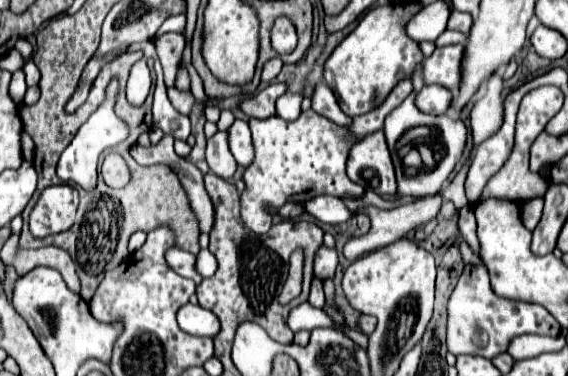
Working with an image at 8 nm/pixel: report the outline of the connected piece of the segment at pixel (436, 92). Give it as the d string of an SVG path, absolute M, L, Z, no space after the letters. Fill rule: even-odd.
M423 85L423 89L415 97L415 105L423 113L443 115L449 111L451 97L451 91L443 89L441 85Z

